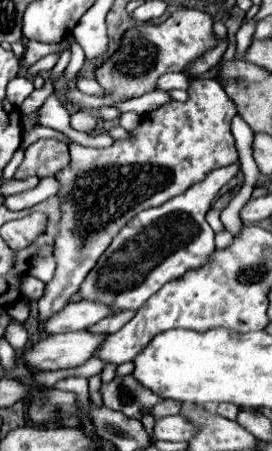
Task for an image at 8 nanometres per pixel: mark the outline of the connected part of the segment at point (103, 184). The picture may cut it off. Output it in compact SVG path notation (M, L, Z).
M193 78L189 100L169 104L147 114L131 140L117 140L109 148L87 148L77 142L71 146L69 168L57 174L61 180L61 232L55 240L57 272L39 300L41 324L63 310L71 296L79 292L85 276L97 264L119 230L141 210L161 206L183 188L193 186L213 168L237 162L237 150L229 132L231 118L237 114L235 102L225 90L207 78Z

